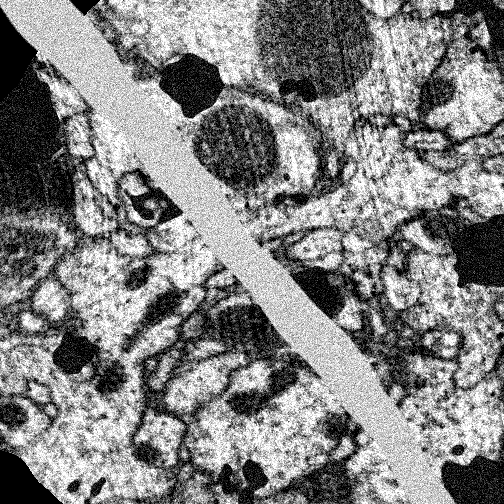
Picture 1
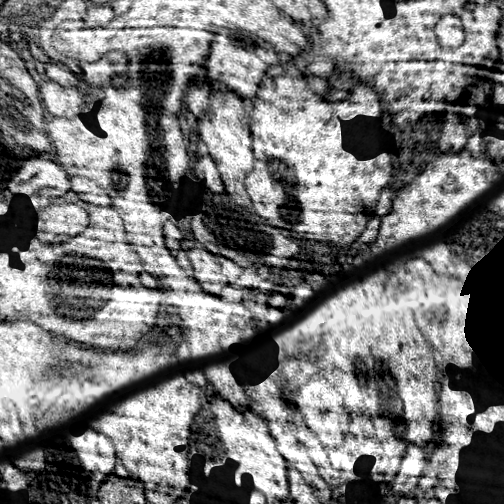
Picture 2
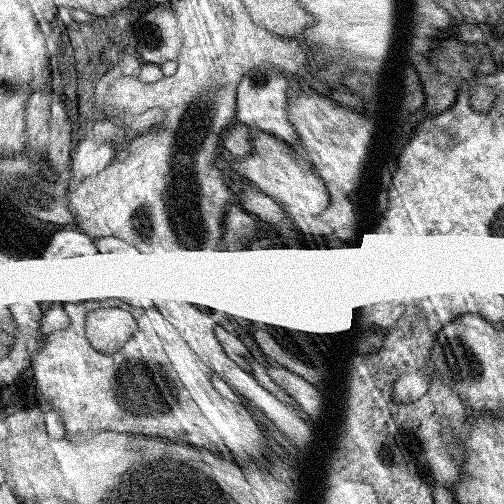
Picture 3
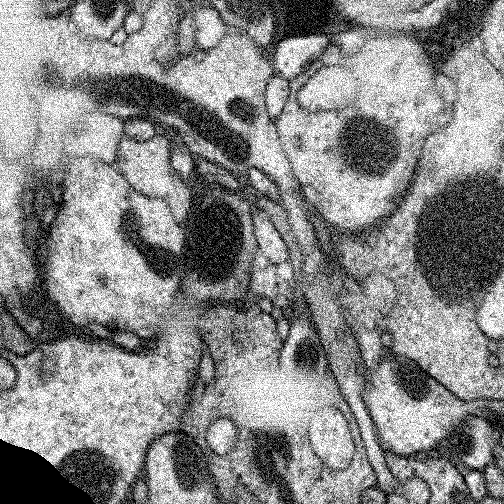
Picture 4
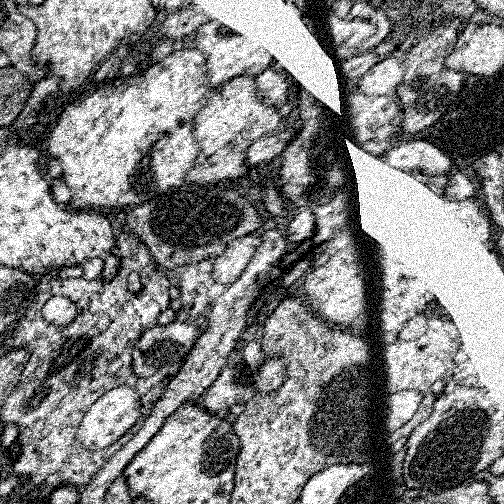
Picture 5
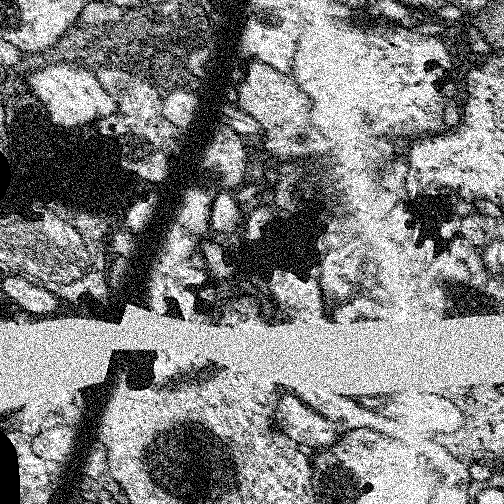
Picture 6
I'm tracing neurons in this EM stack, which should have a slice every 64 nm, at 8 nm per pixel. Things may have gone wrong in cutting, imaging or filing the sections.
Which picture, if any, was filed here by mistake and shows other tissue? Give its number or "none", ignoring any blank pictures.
none

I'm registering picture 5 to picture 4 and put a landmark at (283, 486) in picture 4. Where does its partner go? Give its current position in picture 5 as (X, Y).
(38, 398)

